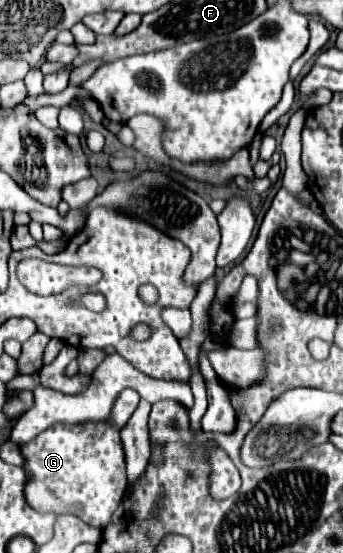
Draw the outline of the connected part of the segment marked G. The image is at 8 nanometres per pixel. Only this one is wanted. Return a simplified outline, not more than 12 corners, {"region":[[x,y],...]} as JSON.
{"region":[[55,424],[21,444],[25,500],[105,528],[127,488],[119,432],[111,424]]}

